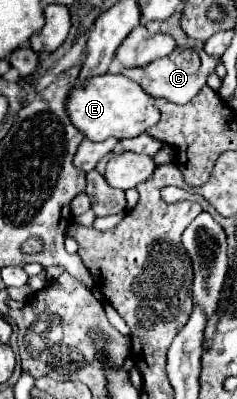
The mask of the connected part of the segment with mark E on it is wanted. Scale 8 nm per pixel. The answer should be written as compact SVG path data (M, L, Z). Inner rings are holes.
M113 73L97 75L87 79L83 85L77 85L75 91L71 91L71 99L67 99L67 111L75 127L81 127L85 137L91 141L105 141L107 137L137 137L153 127L161 117L159 109L153 105L153 97L147 95L141 85L133 83L125 75Z

